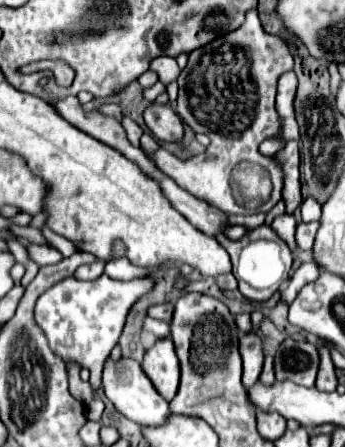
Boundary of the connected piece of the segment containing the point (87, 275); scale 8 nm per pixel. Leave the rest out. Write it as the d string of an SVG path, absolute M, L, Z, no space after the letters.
M97 260L93 264L85 264L85 266L79 266L77 272L75 272L75 278L77 280L95 280L103 274L103 266L105 266L105 260Z

